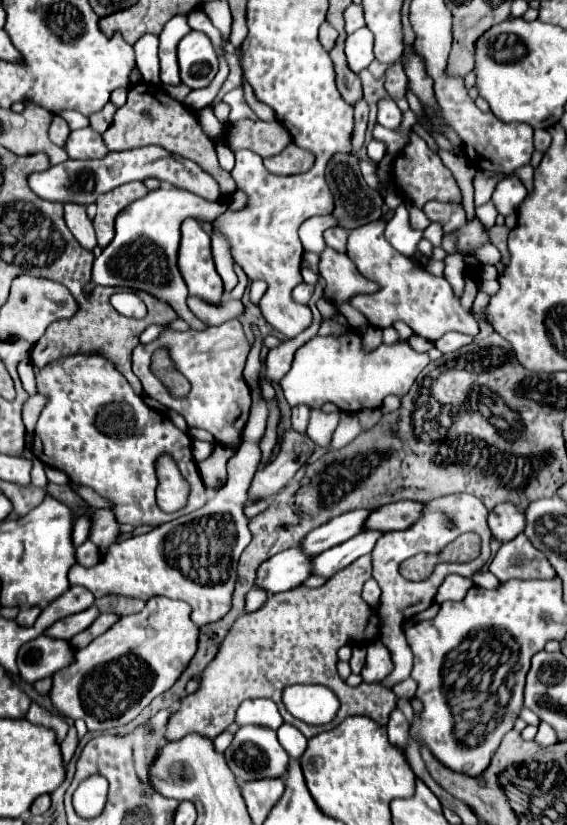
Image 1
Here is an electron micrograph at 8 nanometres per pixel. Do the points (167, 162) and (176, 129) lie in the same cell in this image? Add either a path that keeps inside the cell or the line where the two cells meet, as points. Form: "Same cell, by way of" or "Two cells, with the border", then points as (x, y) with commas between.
Two cells, with the border (114, 151), (117, 153), (117, 151), (126, 151), (139, 147), (159, 146), (200, 165), (203, 171), (206, 171), (215, 179), (217, 185)

